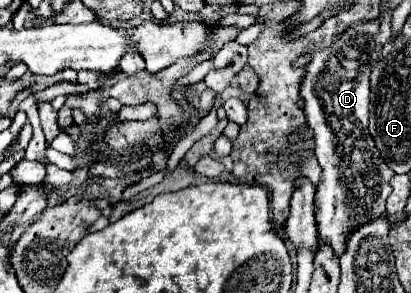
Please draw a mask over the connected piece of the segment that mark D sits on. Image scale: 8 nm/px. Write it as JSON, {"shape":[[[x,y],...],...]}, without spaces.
{"shape":[[[379,20],[361,22],[345,30],[331,48],[315,52],[301,84],[305,120],[315,132],[315,156],[323,168],[315,194],[317,244],[329,246],[335,258],[343,252],[343,242],[347,244],[347,232],[355,232],[355,228],[385,214],[385,200],[391,194],[389,180],[395,176],[379,156],[367,128],[371,94],[369,54],[375,48],[373,38],[377,30]]]}

